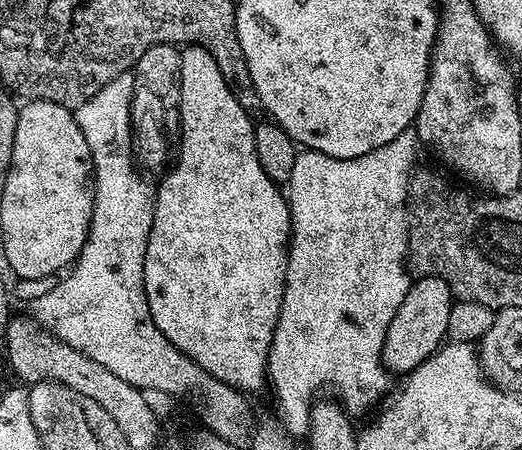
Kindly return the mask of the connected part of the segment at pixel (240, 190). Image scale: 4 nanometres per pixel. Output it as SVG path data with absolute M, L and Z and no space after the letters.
M189 45L181 52L182 75L180 76L180 132L178 134L178 152L174 157L174 164L163 174L160 186L155 186L156 202L154 203L154 223L150 227L150 239L146 243L146 263L144 264L144 290L150 307L150 315L178 347L198 367L210 371L214 379L222 379L230 387L239 389L245 394L252 395L255 389L265 388L268 376L268 356L270 355L270 343L274 339L274 327L278 323L278 315L282 307L282 295L284 294L284 280L288 270L288 247L292 236L292 216L288 210L287 196L282 192L281 186L262 171L262 163L258 163L258 155L254 151L254 121L249 110L243 109L234 99L232 89L226 83L222 71L218 71L218 63L214 63L214 55L206 51L200 45Z

